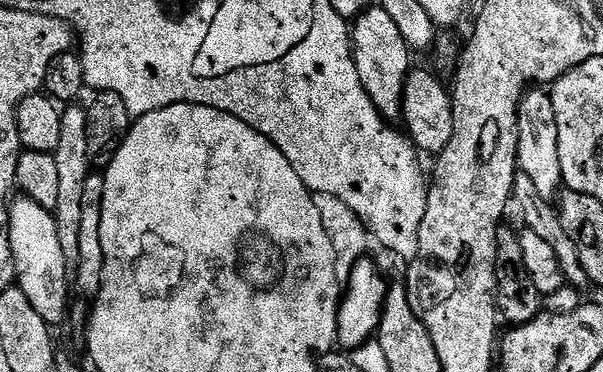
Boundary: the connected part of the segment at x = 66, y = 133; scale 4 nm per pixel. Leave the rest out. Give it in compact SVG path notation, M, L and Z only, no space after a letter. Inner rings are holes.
M69 104L61 110L59 144L55 155L59 168L59 198L53 209L55 228L59 232L61 254L65 258L66 271L77 269L79 260L79 219L82 207L83 184L91 172L89 153L87 152L87 116L86 107L81 104Z

